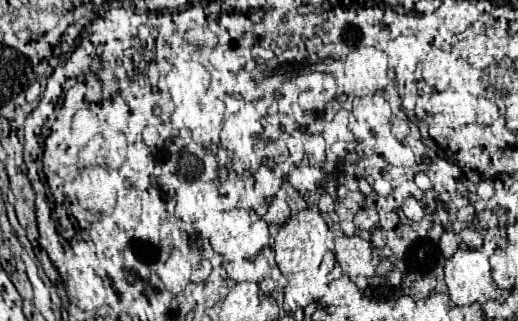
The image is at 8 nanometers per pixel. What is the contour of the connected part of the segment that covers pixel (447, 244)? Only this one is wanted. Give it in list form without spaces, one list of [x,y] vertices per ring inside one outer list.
[[[444,231],[444,233],[438,239],[438,247],[441,251],[441,255],[448,259],[459,248],[459,237],[453,231]]]

